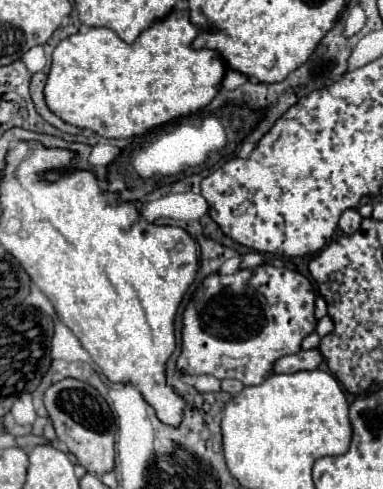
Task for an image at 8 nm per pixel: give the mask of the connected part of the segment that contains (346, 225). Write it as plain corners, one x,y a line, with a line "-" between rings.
346,209
346,211
342,213
342,217
340,217
338,227
340,227
346,235
350,235
350,233
354,233
354,231
360,227
360,221
362,221
362,217
360,217
360,213
358,213
356,209

